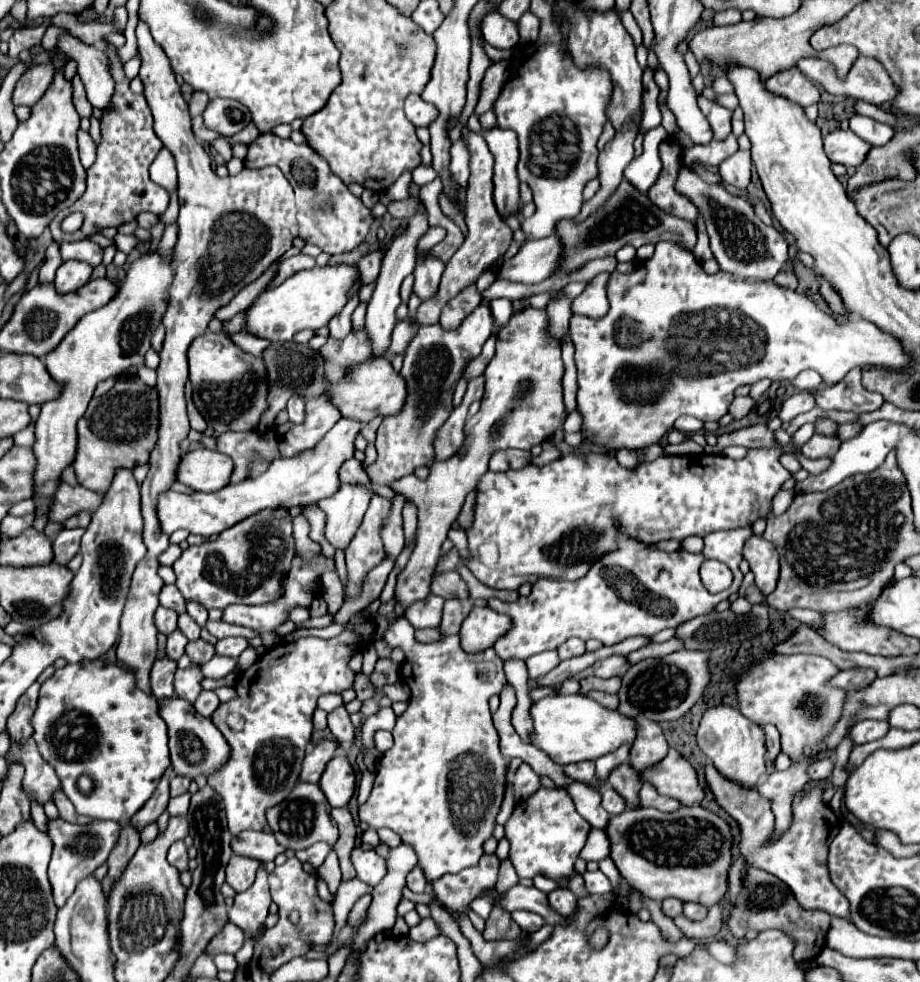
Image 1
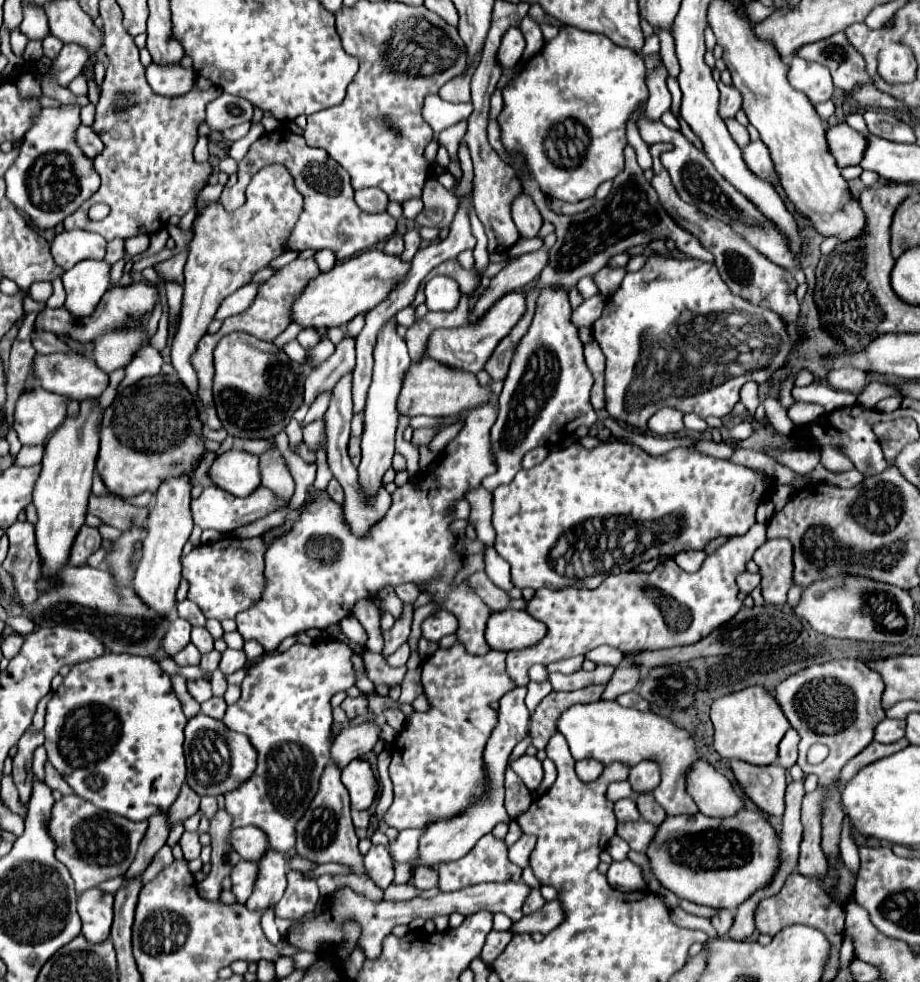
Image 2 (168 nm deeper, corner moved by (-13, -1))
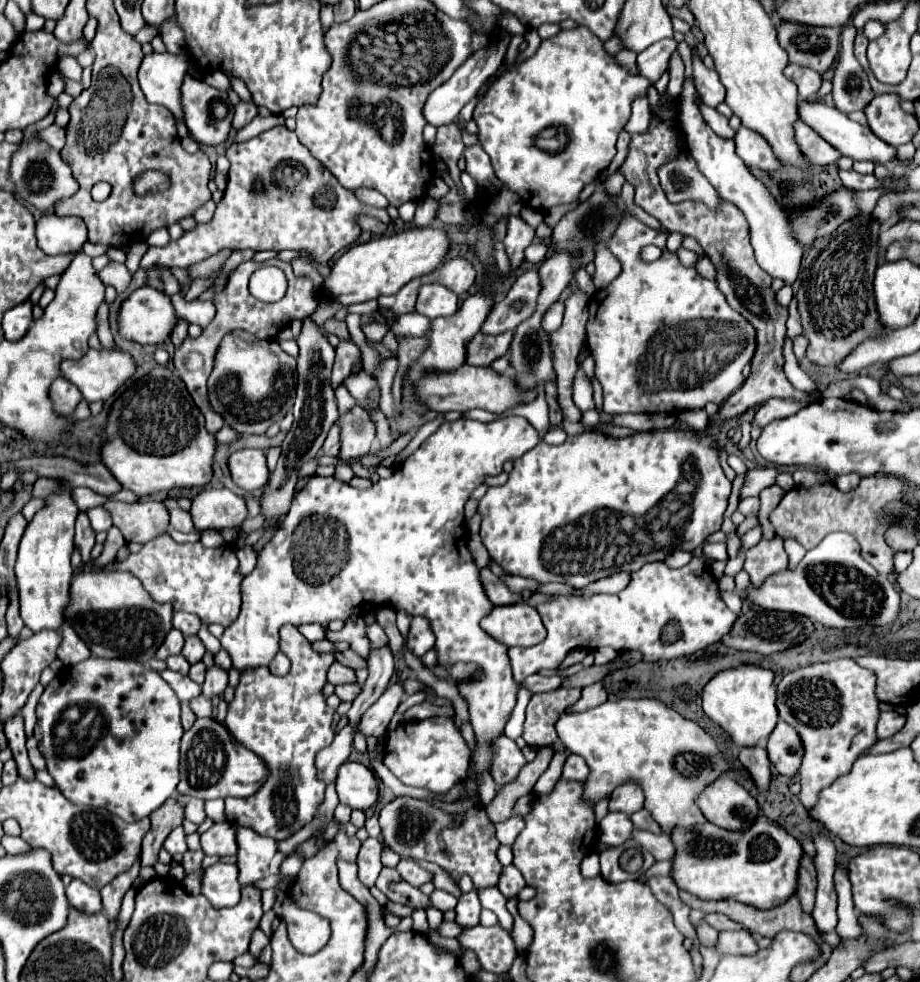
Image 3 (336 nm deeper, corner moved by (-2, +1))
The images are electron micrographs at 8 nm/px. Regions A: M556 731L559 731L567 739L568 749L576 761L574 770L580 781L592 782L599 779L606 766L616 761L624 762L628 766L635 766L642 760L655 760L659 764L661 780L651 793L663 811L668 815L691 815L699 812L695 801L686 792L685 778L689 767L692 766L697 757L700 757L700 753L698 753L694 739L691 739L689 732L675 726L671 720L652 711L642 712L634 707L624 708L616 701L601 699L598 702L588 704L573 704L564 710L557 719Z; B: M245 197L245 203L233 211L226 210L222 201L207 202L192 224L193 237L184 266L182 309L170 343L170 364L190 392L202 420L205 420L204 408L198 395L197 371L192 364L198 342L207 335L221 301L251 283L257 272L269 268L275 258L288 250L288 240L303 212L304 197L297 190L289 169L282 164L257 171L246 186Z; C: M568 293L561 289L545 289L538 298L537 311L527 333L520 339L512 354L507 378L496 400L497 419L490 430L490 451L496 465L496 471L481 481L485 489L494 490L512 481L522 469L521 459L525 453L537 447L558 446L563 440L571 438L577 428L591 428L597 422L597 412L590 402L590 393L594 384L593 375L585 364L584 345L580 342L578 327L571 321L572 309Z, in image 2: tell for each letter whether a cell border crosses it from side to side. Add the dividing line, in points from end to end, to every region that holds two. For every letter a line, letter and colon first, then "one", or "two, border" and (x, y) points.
A: two, border (576, 761), (593, 758), (605, 766)
B: one
C: one

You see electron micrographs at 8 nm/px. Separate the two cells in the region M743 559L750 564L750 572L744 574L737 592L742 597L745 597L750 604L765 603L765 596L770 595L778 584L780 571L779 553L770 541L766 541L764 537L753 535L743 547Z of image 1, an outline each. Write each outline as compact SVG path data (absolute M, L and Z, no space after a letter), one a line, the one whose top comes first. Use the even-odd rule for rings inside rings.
M753 535L743 547L743 559L750 564L750 572L755 575L755 585L762 595L770 595L778 584L779 553L770 541Z
M749 572L744 574L742 583L737 591L742 597L745 597L750 604L765 603L765 595L762 595L760 589L755 585L755 575Z

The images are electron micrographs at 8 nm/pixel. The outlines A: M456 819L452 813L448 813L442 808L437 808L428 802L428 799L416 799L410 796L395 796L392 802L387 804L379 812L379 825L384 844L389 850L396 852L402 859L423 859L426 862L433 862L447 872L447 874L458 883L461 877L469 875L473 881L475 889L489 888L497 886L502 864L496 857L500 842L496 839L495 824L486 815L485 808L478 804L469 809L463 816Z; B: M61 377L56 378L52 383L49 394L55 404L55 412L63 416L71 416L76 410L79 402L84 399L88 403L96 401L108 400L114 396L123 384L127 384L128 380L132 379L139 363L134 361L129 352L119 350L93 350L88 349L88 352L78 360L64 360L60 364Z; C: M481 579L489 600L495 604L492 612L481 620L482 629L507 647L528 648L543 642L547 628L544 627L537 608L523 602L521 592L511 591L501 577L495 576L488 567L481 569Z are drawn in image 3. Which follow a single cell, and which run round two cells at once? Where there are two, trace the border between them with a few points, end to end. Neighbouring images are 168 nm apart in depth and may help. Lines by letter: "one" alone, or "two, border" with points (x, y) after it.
A: one
B: two, border (61, 377), (63, 376), (70, 380), (79, 389), (83, 398)
C: two, border (522, 601), (508, 604), (495, 606)

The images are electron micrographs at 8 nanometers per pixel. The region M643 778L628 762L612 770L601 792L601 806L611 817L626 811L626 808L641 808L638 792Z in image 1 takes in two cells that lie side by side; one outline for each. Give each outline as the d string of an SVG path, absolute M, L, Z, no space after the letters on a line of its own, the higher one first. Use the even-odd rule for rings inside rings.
M624 762L612 770L606 783L610 784L616 793L624 798L627 808L636 809L641 808L638 792L643 786L643 781L642 776L636 773L628 762Z
M604 783L601 792L601 806L611 817L615 817L615 815L625 812L627 808L624 798L616 793L614 788L607 783Z

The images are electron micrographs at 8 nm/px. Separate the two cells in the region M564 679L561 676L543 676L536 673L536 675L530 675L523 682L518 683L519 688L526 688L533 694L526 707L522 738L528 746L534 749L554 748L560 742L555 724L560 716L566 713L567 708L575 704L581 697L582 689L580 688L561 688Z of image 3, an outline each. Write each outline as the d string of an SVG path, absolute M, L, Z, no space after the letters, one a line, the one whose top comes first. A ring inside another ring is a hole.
M530 675L523 682L519 682L519 688L526 688L531 694L546 693L559 689L562 681L565 678L561 676L543 676L543 675Z
M559 689L533 694L525 711L522 738L534 749L555 747L559 743L555 728L560 716L581 697L582 689Z

